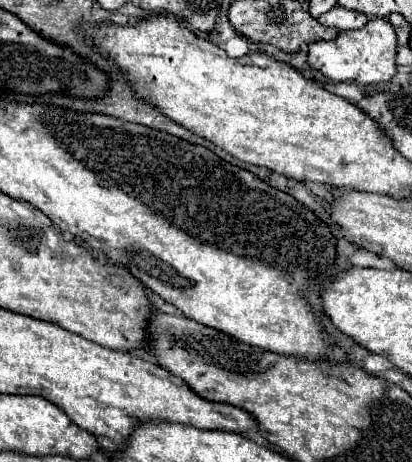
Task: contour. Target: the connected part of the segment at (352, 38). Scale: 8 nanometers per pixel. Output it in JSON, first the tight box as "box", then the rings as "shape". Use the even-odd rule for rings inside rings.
{"box":[308,17,396,85],"shape":[[[374,17],[362,29],[342,31],[332,41],[310,43],[308,63],[312,69],[324,73],[332,81],[356,81],[360,85],[372,85],[388,81],[396,73],[396,33],[388,19]]]}

